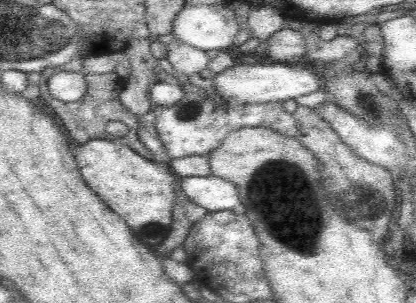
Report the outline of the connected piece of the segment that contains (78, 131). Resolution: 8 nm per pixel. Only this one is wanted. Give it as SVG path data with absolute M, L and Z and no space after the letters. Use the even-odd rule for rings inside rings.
M85 72L87 80L87 89L84 96L76 102L62 102L54 100L48 90L42 92L42 98L50 104L50 108L56 112L56 116L62 120L64 128L68 130L72 144L84 144L93 138L111 139L112 142L122 143L141 154L144 158L152 160L153 156L150 150L144 146L138 137L138 117L134 116L123 104L119 101L118 95L125 85L124 81L116 72L106 74L92 74ZM112 120L119 120L128 126L128 136L122 138L110 138L105 131L106 124ZM74 138L74 140L72 140Z

